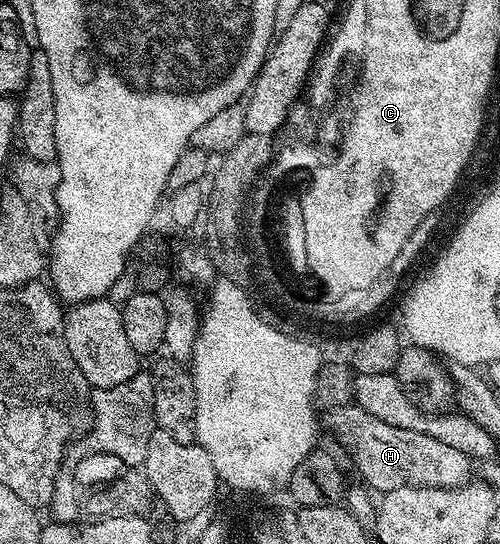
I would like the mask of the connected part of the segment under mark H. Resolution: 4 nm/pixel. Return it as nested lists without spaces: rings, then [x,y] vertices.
[[[351,402],[345,408],[332,408],[325,413],[324,428],[342,443],[358,472],[378,491],[385,494],[397,488],[461,488],[471,479],[471,457],[444,442],[436,442],[423,432],[400,430],[388,426],[380,418],[372,418],[364,409]]]

